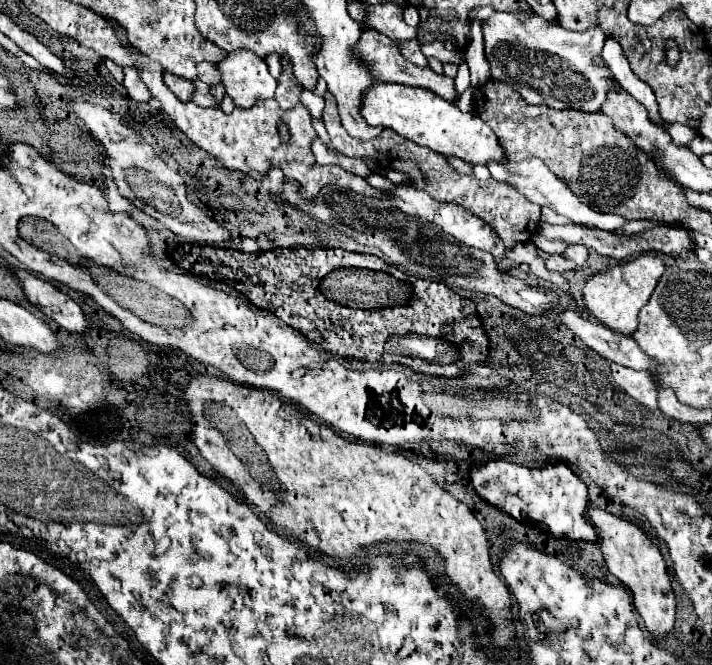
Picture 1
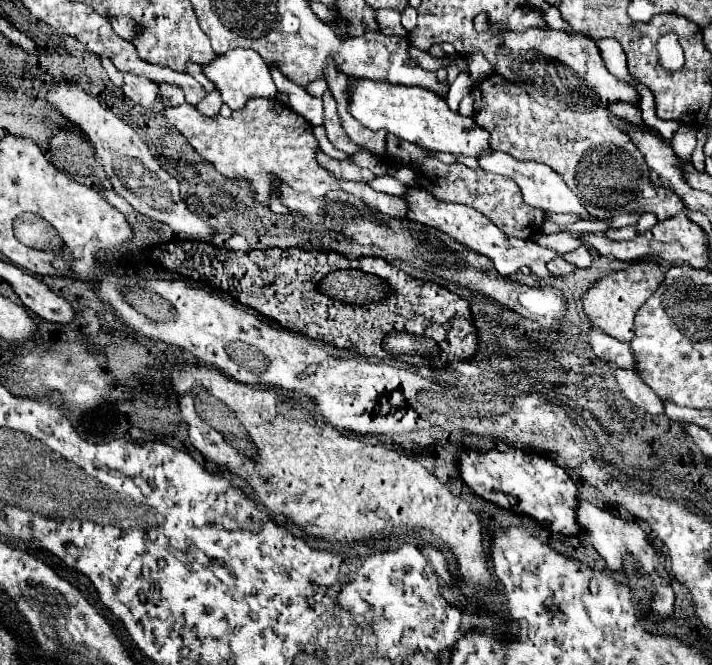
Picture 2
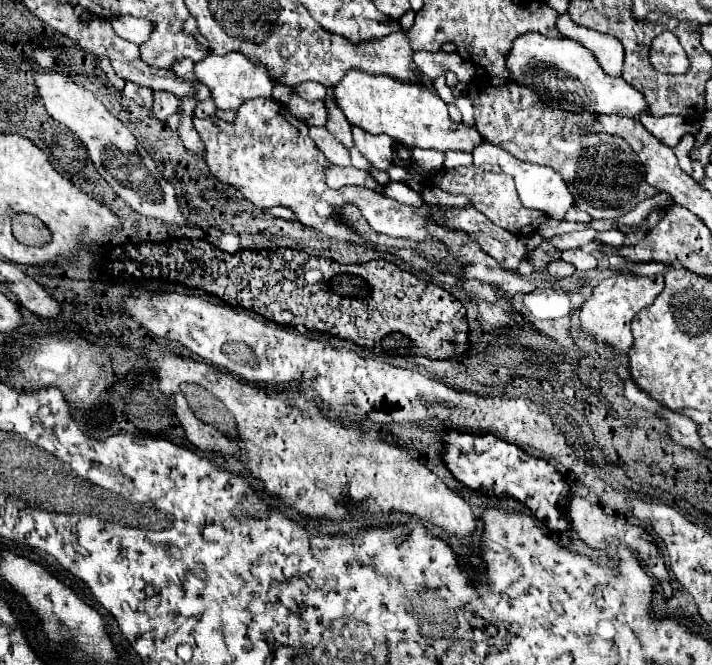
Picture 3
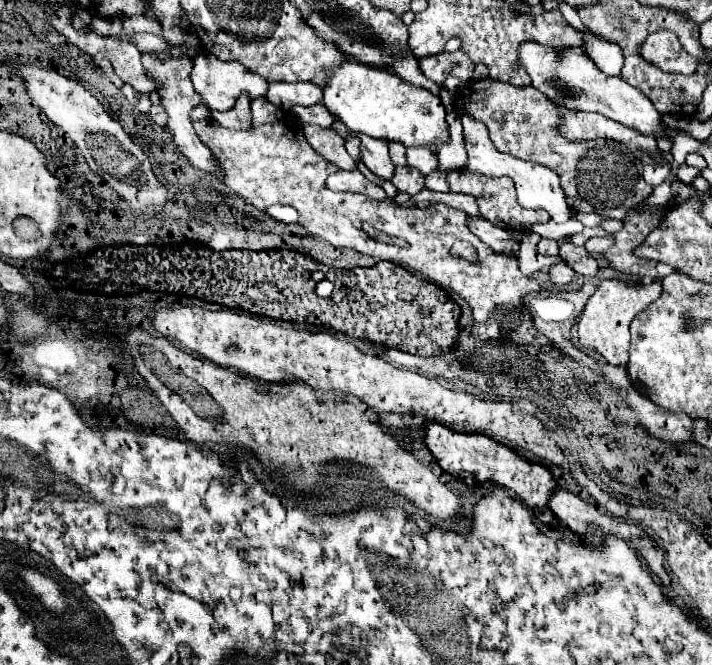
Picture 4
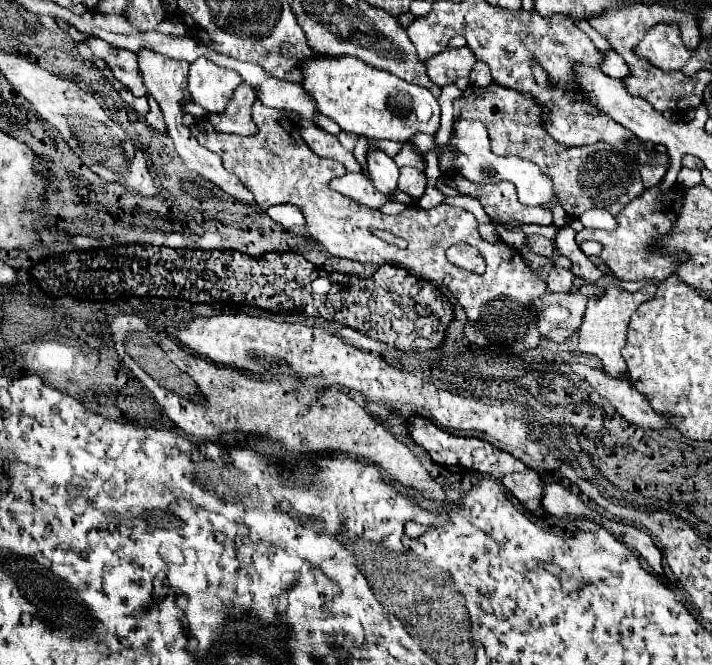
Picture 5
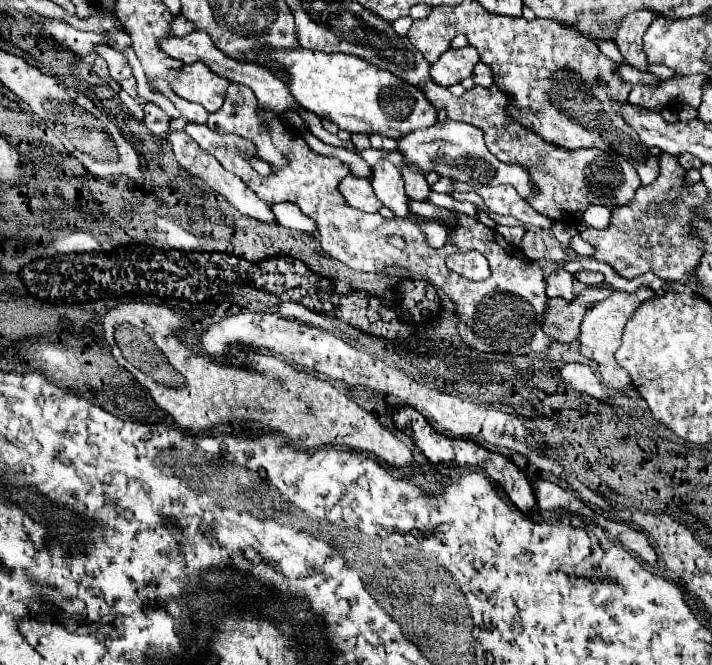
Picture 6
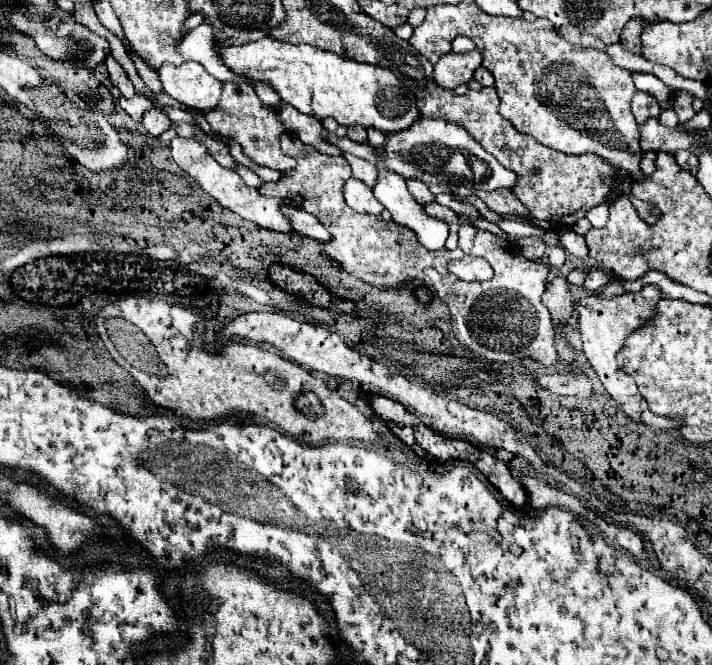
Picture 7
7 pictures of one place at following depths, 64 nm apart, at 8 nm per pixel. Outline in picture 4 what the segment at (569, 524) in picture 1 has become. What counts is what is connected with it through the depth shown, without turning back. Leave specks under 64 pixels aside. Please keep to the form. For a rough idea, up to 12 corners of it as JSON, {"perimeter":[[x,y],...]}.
{"perimeter":[[436,422],[422,442],[468,486],[512,490],[540,522],[556,526],[544,466],[482,434]]}

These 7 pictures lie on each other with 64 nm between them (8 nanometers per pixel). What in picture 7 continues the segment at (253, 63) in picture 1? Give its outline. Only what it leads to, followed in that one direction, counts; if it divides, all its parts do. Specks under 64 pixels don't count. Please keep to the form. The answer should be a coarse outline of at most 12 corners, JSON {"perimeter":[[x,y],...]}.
{"perimeter":[[196,62],[162,64],[162,90],[190,108],[210,110],[222,82]]}

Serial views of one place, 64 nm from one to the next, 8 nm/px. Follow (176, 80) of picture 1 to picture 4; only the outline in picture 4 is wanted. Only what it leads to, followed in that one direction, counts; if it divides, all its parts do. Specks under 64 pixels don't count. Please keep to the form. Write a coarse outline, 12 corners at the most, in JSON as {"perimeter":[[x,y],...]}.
{"perimeter":[[150,92],[152,110],[148,118],[158,126],[166,126],[166,114],[156,92]]}

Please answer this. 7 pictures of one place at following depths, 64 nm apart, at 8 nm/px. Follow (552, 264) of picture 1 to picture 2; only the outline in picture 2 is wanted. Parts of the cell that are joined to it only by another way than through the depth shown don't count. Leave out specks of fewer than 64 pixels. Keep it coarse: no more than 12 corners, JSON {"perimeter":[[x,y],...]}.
{"perimeter":[[560,258],[548,262],[552,276],[566,276],[576,270],[574,264]]}

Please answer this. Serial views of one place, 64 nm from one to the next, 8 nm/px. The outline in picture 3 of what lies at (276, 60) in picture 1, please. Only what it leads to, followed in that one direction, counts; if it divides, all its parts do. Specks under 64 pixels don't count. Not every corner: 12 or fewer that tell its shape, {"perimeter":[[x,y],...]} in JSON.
{"perimeter":[[292,96],[288,110],[308,126],[324,126],[322,100]]}

